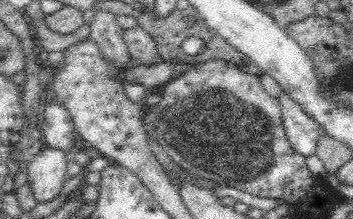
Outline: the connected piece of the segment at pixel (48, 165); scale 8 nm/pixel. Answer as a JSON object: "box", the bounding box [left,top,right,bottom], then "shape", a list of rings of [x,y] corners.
{"box":[26,146,68,202],"shape":[[[49,146],[43,148],[26,165],[27,185],[33,190],[37,202],[53,200],[59,196],[68,177],[67,167],[67,154]]]}

